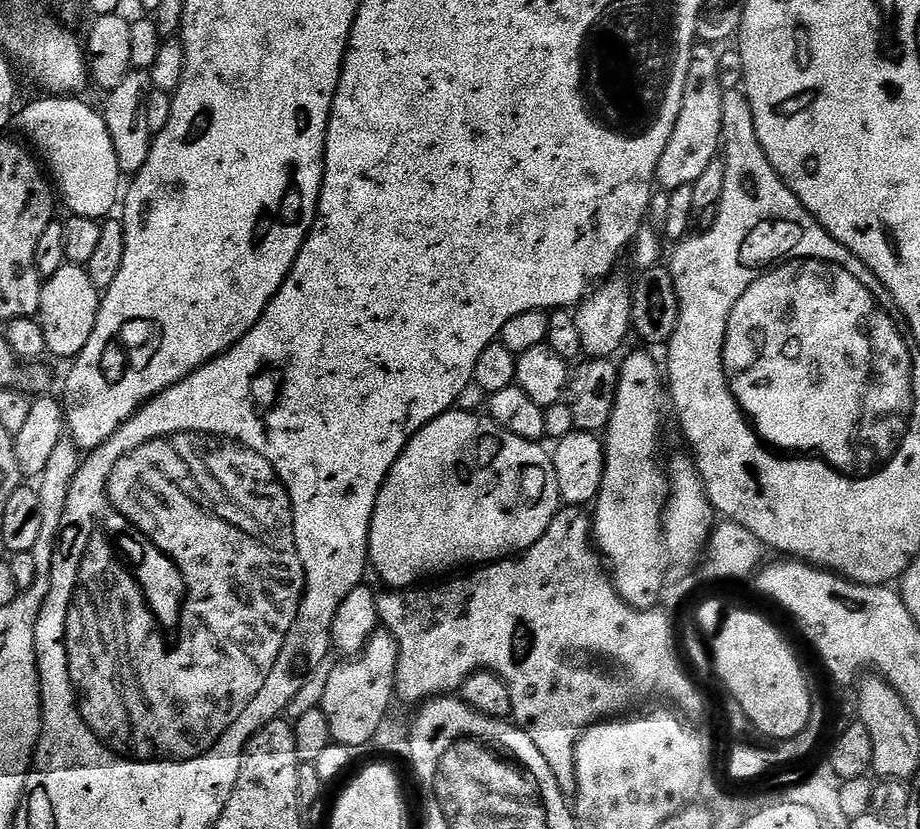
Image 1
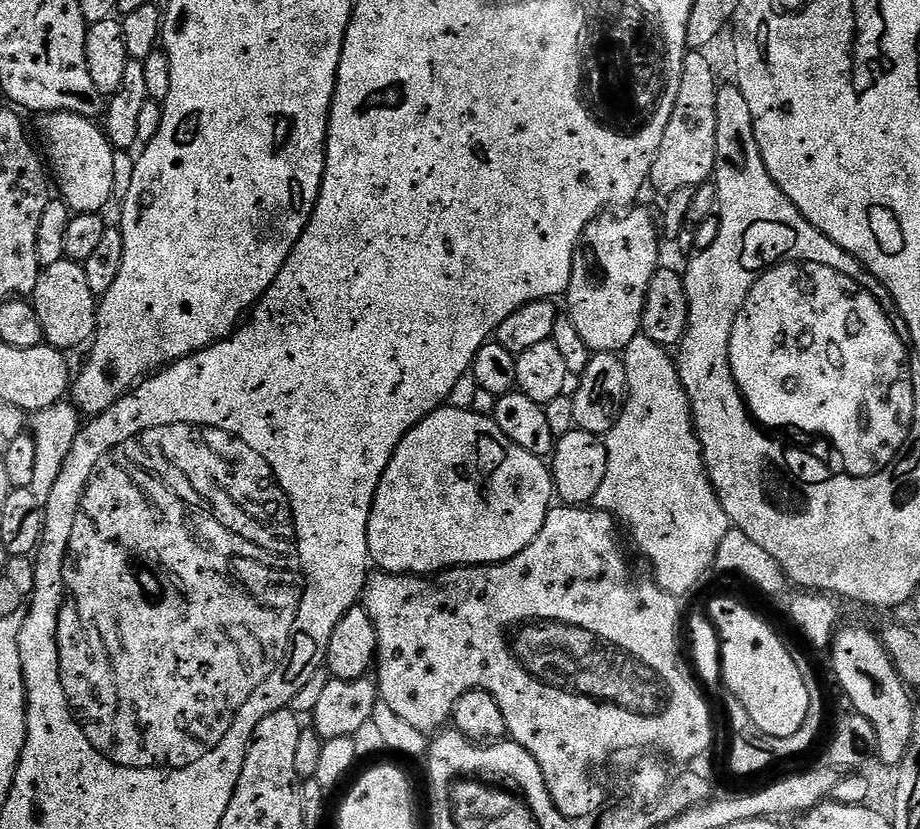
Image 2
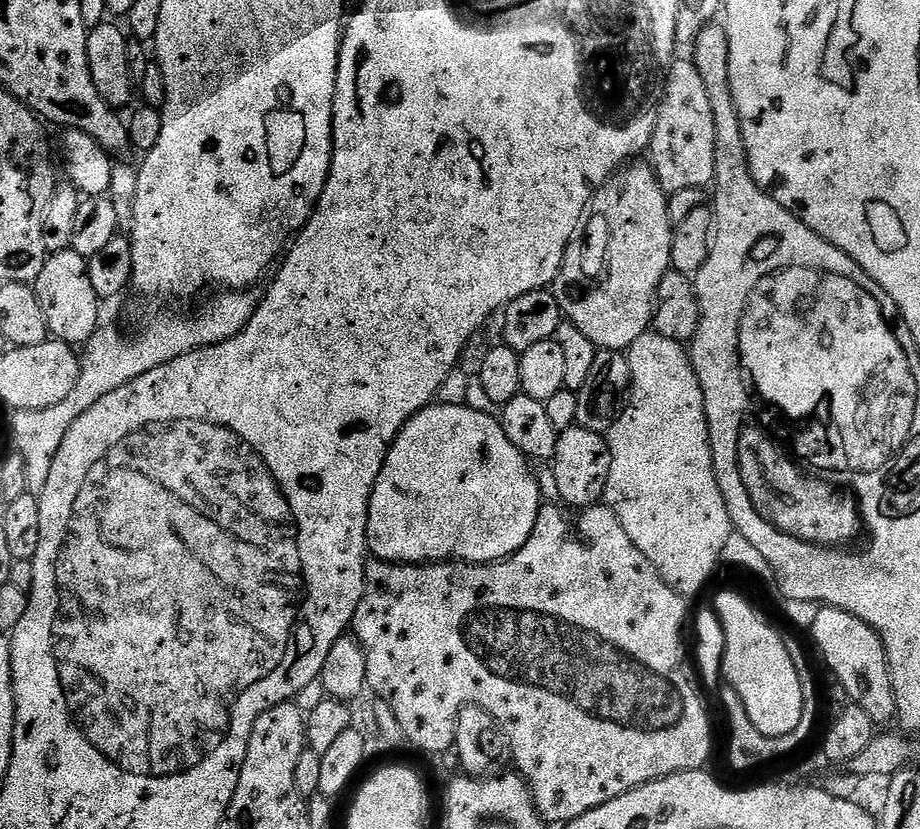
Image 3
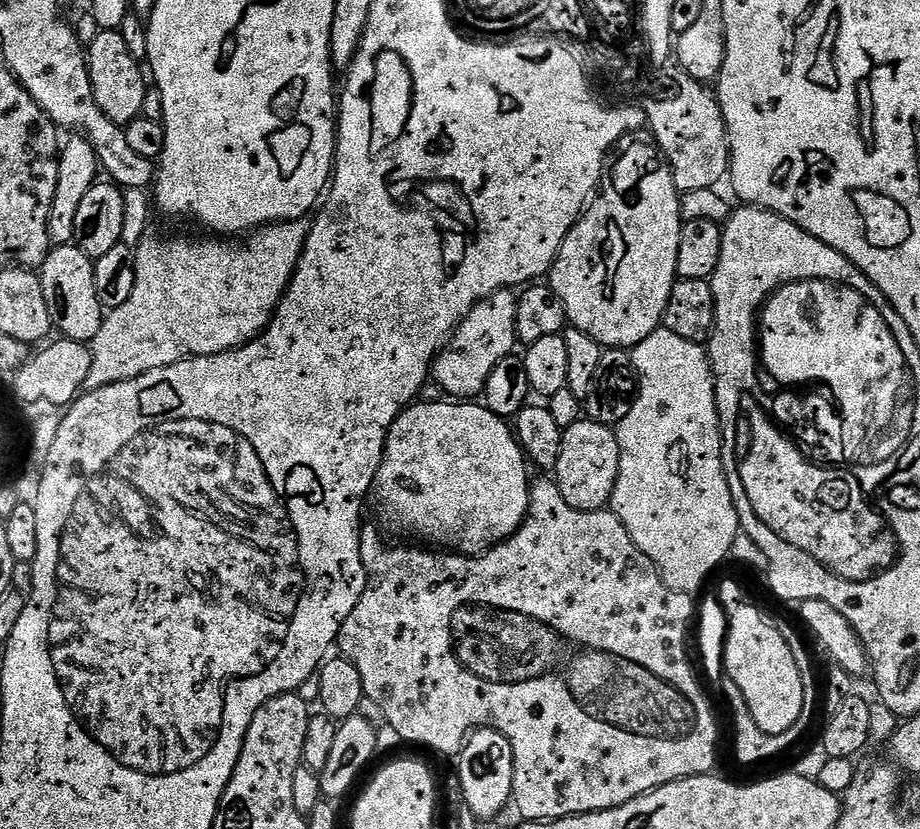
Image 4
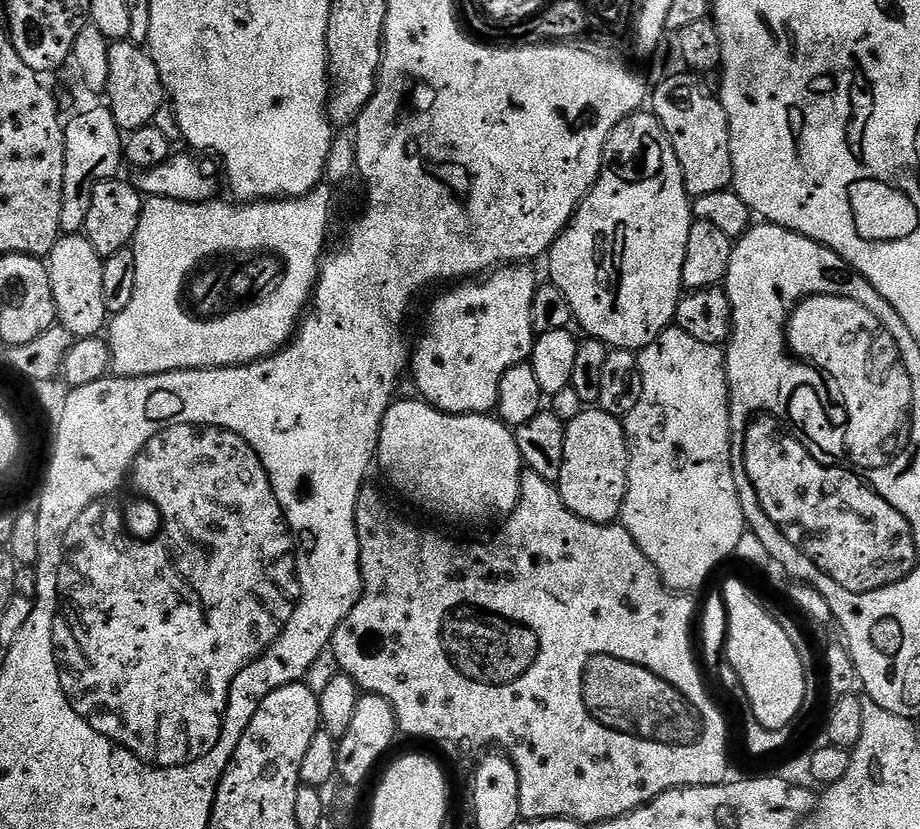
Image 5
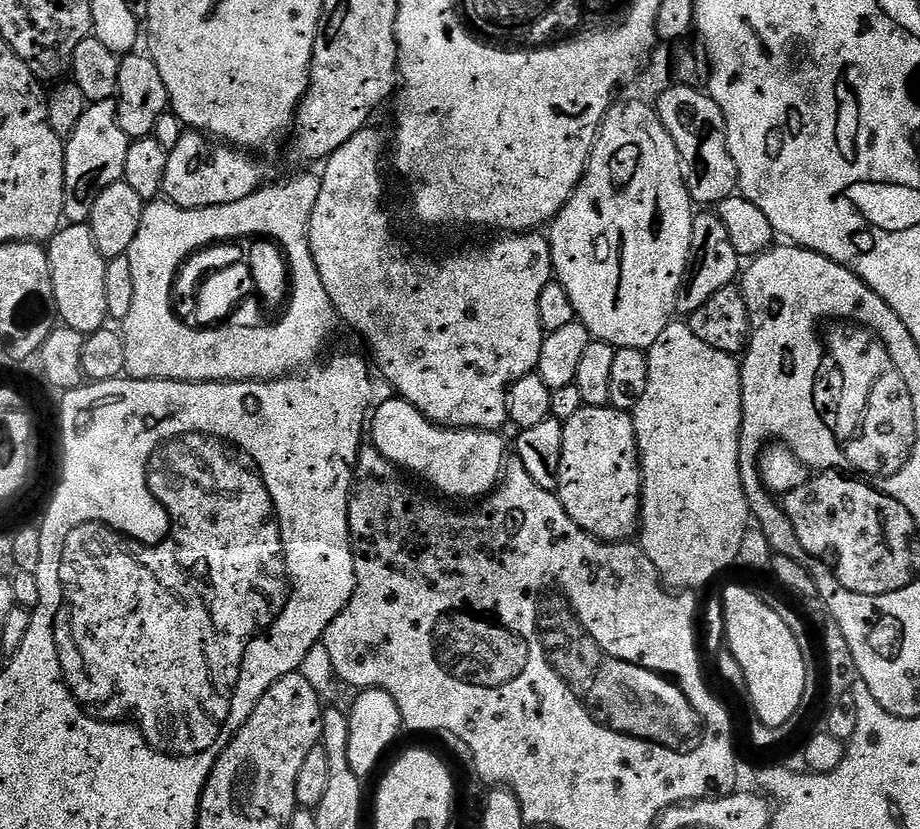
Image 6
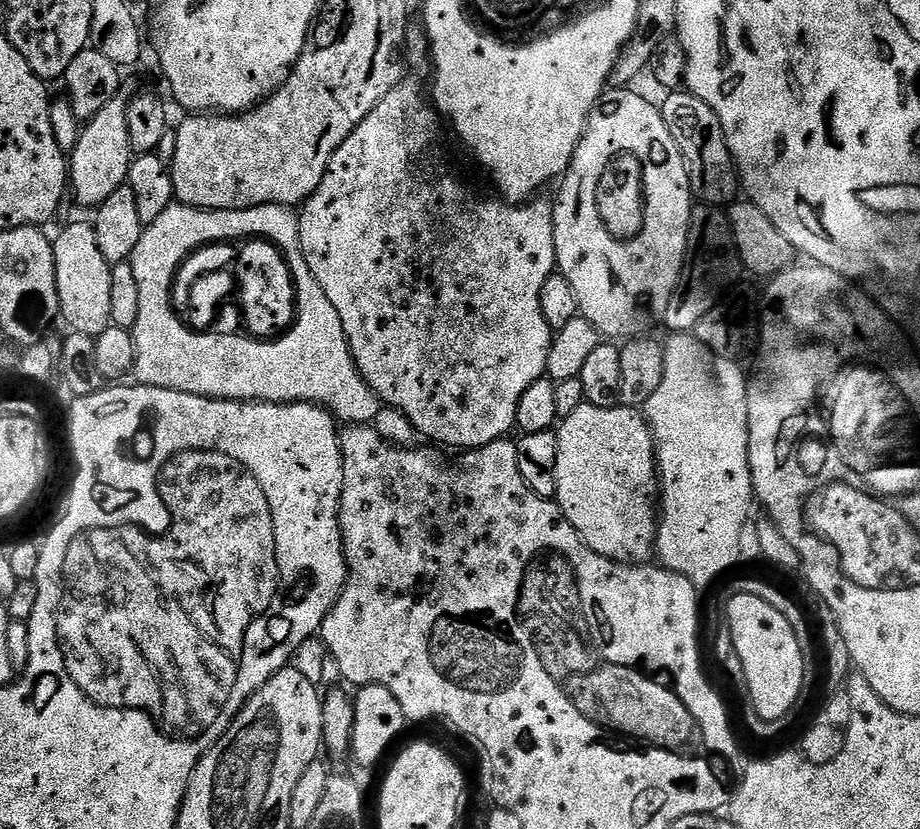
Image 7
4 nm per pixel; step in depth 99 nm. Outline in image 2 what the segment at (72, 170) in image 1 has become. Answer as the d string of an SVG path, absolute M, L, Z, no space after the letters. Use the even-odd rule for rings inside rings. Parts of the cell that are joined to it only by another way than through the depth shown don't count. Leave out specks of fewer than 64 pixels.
M50 112L37 120L40 120L36 124L40 131L39 143L42 145L47 167L54 177L55 187L56 184L60 187L59 195L64 203L76 214L103 213L103 208L107 206L108 199L116 188L117 155L105 135L105 129L95 119L69 112Z

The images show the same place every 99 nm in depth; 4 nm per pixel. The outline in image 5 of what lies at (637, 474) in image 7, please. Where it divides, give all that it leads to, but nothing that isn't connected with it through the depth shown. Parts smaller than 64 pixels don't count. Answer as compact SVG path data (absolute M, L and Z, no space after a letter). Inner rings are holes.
M599 406L585 407L578 414L578 418L567 421L564 437L566 450L562 458L562 474L558 481L562 502L586 522L611 524L619 521L628 485L628 440L624 437L621 417L606 414Z

